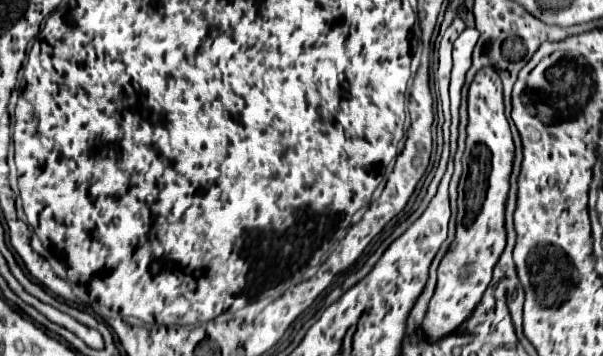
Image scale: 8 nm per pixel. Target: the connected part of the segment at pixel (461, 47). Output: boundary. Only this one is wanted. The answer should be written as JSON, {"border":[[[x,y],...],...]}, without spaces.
{"border":[[[467,28],[453,44],[453,72],[451,72],[451,114],[455,118],[453,128],[457,128],[457,116],[459,116],[459,104],[461,104],[461,88],[465,82],[465,74],[471,68],[471,52],[479,40],[477,28]]]}

